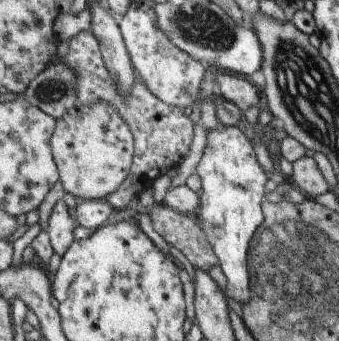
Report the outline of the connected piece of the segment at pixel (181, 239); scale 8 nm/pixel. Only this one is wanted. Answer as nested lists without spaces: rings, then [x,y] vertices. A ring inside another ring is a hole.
[[[163,203],[147,209],[152,229],[162,239],[182,253],[192,267],[208,272],[217,263],[213,249],[208,245],[195,215],[182,215]]]

